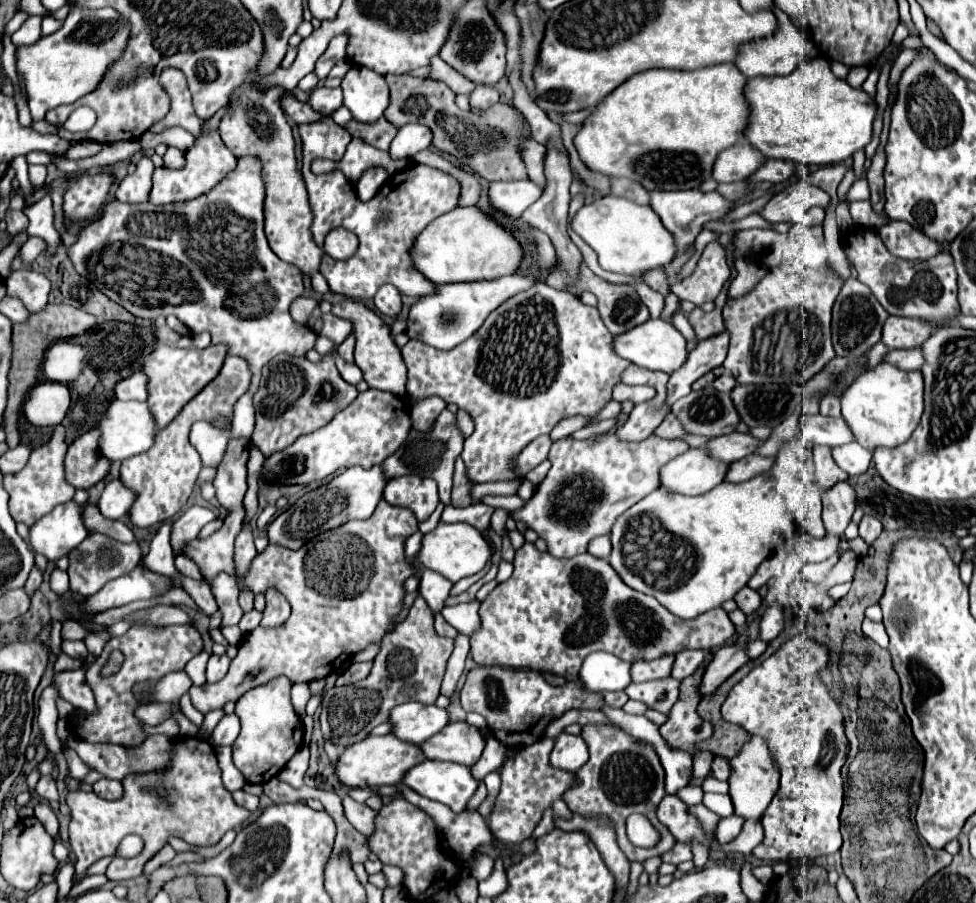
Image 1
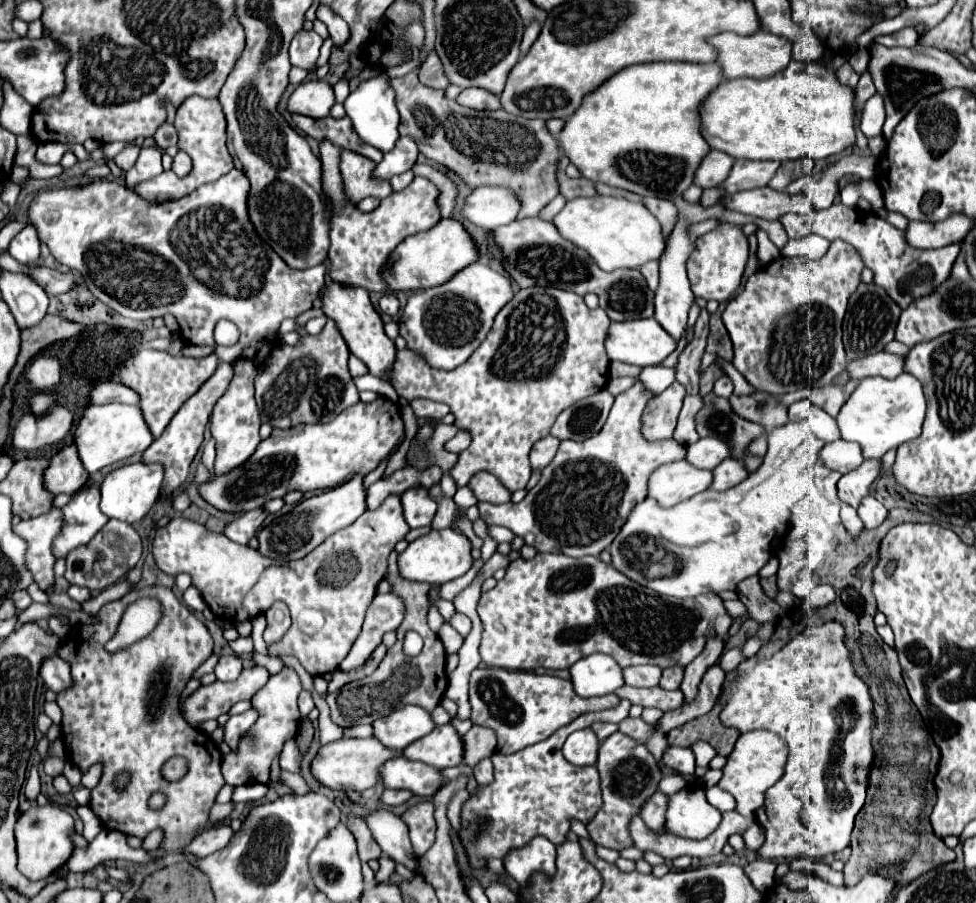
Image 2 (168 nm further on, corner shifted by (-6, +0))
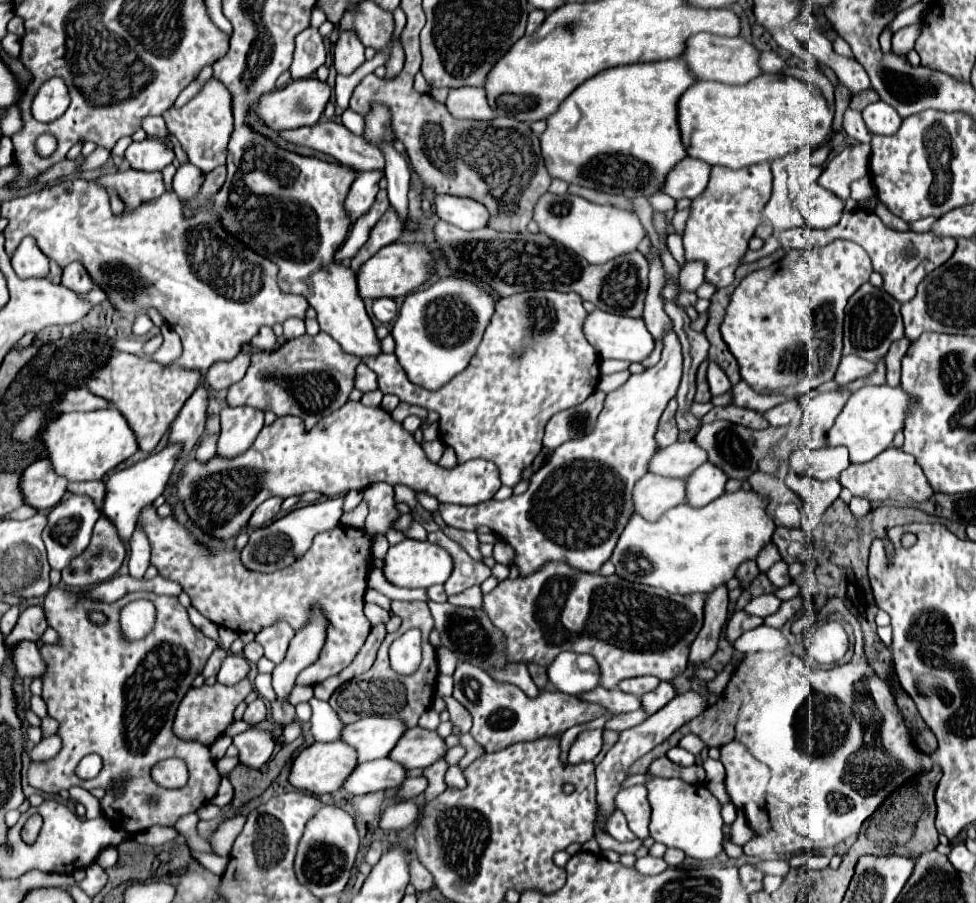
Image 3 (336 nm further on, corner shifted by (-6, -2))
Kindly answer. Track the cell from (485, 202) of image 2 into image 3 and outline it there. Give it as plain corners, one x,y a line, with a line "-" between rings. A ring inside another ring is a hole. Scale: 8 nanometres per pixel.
435,195
433,209
437,217
449,225
455,225
465,231
481,229
487,225
487,209
473,199
451,197
451,195

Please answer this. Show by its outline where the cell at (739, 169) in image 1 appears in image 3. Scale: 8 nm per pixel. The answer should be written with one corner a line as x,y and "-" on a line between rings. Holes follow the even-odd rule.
687,157
683,159
683,163
677,163
673,171
669,171
669,175
665,177
665,187
661,187
661,191
675,201
683,197
695,199
705,191
709,183
709,171
711,167
707,163

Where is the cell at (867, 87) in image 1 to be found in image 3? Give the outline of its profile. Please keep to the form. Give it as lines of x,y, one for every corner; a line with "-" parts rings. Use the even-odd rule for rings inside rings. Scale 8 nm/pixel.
877,101
865,107
863,119
869,131
879,133
879,135
893,135
901,127
901,121
903,121
897,115
897,111
893,111
893,107
889,107
885,101

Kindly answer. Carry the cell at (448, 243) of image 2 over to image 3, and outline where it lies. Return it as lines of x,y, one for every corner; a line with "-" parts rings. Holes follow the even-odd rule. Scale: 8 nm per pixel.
393,243
381,247
371,259
367,259
357,271
357,291
363,299
381,299
381,297
403,297
415,287
425,283
433,275
431,253
419,243

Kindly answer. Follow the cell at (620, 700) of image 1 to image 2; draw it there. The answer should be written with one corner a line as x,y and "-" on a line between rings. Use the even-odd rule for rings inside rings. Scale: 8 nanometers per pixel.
621,699
621,703
613,709
607,711
597,711
597,713
585,713
579,715
575,721
571,721
569,725
561,727
559,731
555,731
551,737
547,737
541,743
535,743
527,749
521,749
519,753
513,755
503,755
503,753
495,753
491,757
493,765
495,765
495,781
489,787
479,787
479,791
475,795
471,795
471,799
463,805
463,813
461,813
461,841
469,853
469,861
473,867
481,867
487,863
489,857
499,857
503,859
505,853
511,847
523,847
529,839
533,839
535,835
545,835
549,837
549,841
553,841
555,845
565,841
565,835
569,831
569,821
571,819
579,819
583,823
587,823
603,805
601,799
601,789
599,789
599,773
595,767
575,767
571,765
563,753
561,747
565,743
565,739
577,731
577,729
585,729
589,727
593,721
609,721
609,723
619,723
629,715
629,707
631,703

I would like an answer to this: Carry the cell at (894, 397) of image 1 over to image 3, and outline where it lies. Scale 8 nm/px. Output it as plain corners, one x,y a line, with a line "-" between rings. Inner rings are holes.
863,387
851,395
839,417
835,419
835,425
827,433
827,445
837,447
845,445
849,449
851,463
867,463
873,457
877,457
881,451
885,451
897,433
897,429
903,427
905,411
909,409
911,397
901,387

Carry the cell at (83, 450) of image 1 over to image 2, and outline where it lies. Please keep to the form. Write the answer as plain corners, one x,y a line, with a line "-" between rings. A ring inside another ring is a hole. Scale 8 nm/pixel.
67,445
57,455
53,455
51,465
45,471
45,487
55,495
75,495
87,481
89,473
85,473
85,467
77,457
77,445

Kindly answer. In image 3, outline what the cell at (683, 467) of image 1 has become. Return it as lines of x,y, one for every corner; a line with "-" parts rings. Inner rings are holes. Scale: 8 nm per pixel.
645,473
633,487
633,513
657,521
663,511
685,501
685,481

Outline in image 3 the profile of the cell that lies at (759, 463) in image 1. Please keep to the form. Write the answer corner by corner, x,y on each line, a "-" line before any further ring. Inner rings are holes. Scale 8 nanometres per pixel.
705,461
701,467
697,467
697,471
693,471
693,475
685,479
685,501
693,507
703,507
705,503
711,503
723,495
725,481
727,475
719,467
713,467
713,463

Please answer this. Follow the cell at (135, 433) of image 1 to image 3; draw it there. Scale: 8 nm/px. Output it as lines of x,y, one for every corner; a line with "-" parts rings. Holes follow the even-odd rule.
113,407
89,413
63,413
45,425
41,441
53,471
57,471
57,475
65,477
67,481
103,479
105,473
115,469
121,461
137,451
137,439
133,431
129,429
123,415

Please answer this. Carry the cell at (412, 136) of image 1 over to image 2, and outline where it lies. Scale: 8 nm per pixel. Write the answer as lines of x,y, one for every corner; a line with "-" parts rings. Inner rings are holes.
409,135
399,137
393,151
385,153
383,161
377,165
375,177
391,179
393,175
405,173
415,165
417,157
419,157
419,149
417,149
417,143
413,141
413,137
409,137

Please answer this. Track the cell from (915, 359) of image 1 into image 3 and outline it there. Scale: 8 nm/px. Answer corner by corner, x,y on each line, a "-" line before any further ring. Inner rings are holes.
845,355
837,367
833,381
839,385
847,385
859,377
869,375
873,369
875,369
873,363
869,363
865,359
857,359
857,355

